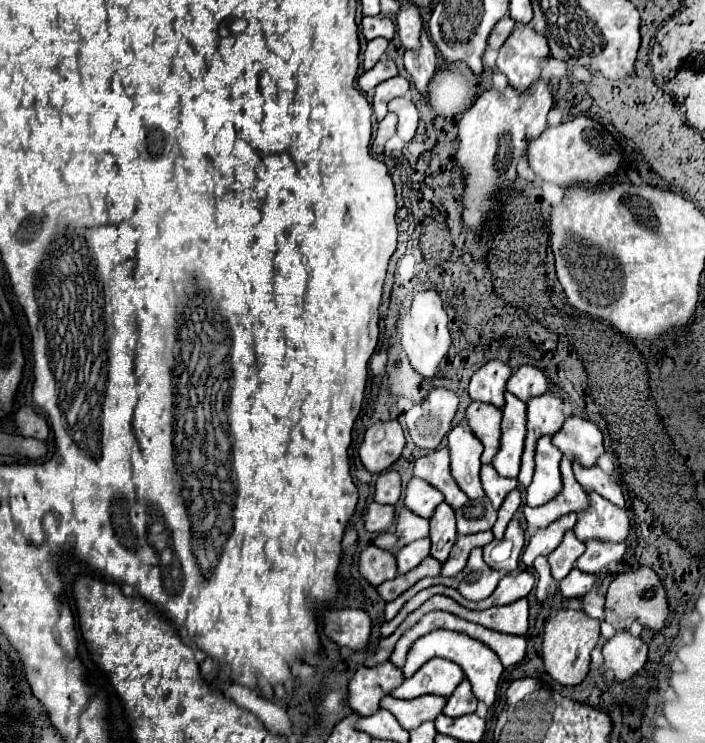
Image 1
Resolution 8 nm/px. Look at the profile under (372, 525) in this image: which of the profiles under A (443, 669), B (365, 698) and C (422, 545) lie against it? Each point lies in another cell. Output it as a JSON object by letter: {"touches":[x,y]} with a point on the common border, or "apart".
{"A":"apart","B":"apart","C":"apart"}

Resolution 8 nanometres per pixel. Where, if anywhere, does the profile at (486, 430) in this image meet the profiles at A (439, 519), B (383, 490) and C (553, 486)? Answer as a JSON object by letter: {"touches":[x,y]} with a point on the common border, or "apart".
{"A":"apart","B":"apart","C":"apart"}

